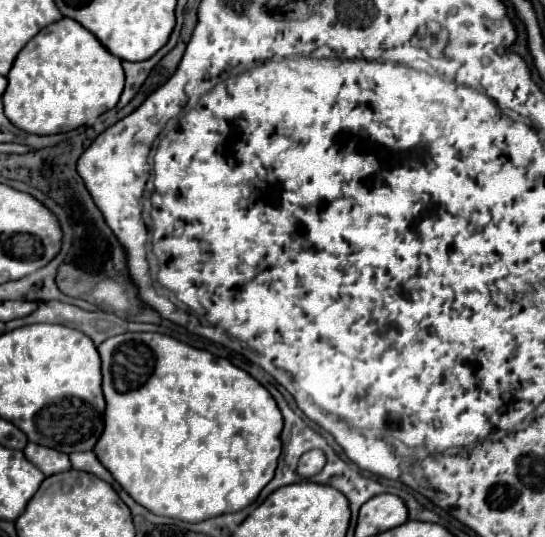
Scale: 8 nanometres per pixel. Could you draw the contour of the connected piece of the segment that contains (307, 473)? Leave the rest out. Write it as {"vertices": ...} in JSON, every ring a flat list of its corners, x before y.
{"vertices":[[312,449,312,451,306,451,300,461,298,461,298,467,296,467,296,473,304,479,310,479,314,475,318,475,322,471,322,467,326,465,326,457,320,449]]}

